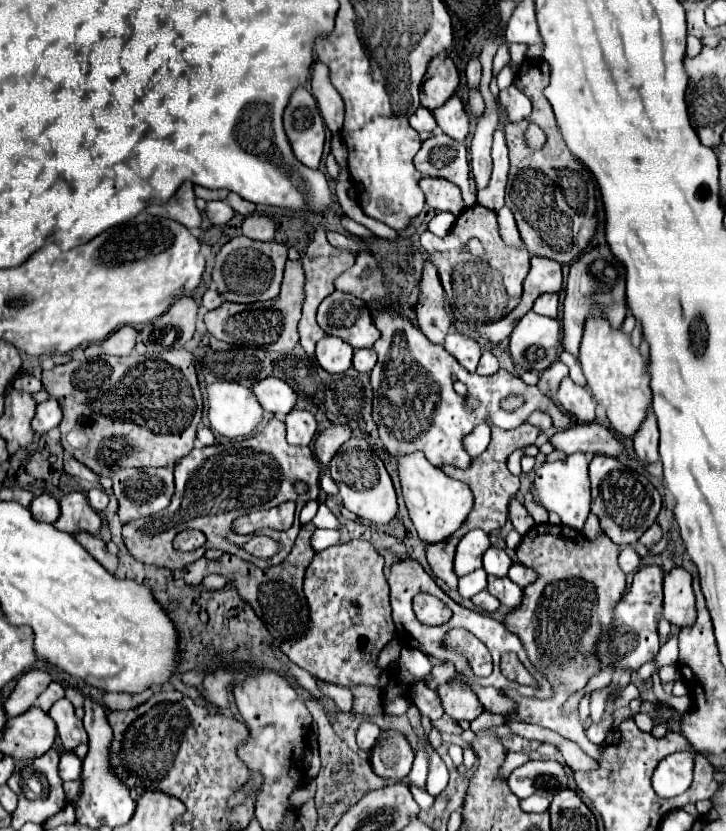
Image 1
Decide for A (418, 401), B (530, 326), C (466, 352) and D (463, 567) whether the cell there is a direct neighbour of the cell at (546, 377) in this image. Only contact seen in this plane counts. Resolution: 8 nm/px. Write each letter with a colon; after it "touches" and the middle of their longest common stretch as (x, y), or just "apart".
A: touches (546, 394)
B: touches (549, 366)
C: apart
D: apart

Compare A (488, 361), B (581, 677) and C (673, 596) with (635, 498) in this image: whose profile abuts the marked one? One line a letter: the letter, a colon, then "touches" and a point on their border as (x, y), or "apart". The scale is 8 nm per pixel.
A: apart
B: touches (610, 539)
C: apart

